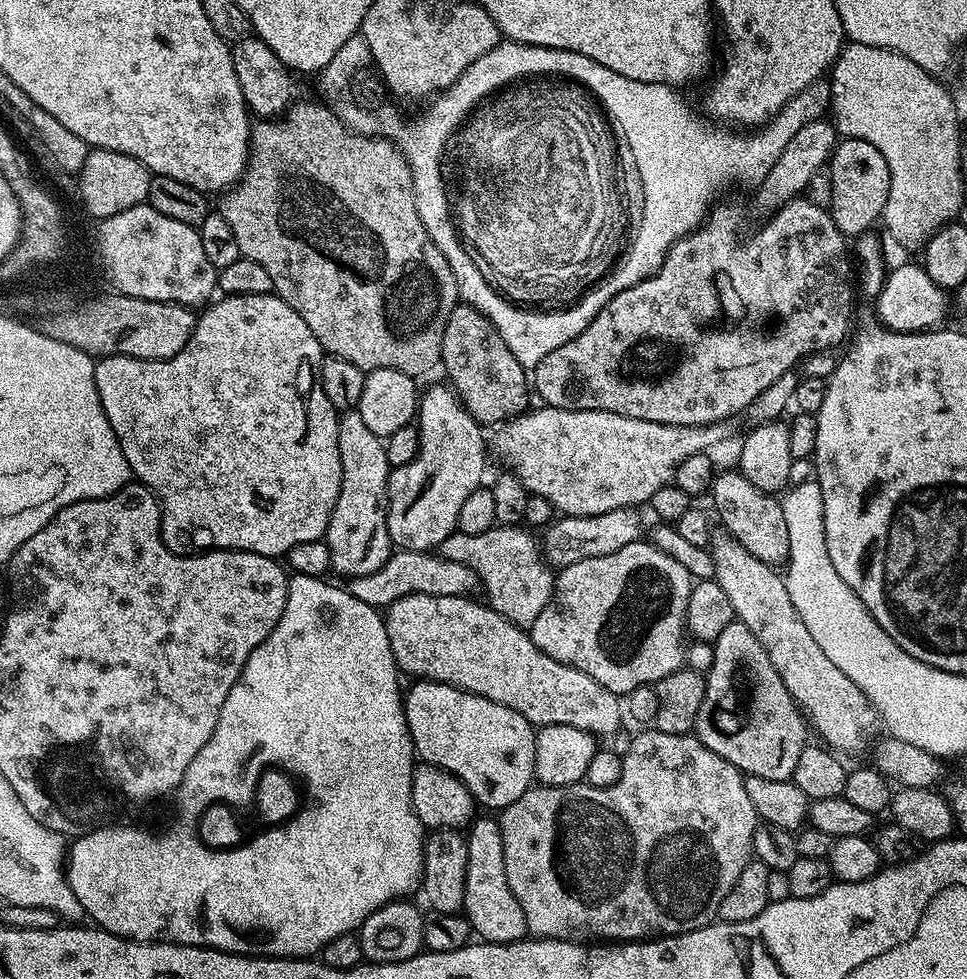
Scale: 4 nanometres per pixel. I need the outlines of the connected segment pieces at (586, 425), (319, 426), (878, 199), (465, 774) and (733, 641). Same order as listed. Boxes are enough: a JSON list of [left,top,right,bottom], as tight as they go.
[[499,407,737,516],[95,294,342,558],[830,139,890,238],[402,678,536,810],[694,622,806,780]]

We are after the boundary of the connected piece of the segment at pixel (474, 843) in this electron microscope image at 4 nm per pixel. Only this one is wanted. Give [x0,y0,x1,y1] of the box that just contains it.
[462,819,528,946]

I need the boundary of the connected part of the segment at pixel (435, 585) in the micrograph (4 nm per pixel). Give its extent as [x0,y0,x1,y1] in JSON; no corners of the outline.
[347,551,478,610]

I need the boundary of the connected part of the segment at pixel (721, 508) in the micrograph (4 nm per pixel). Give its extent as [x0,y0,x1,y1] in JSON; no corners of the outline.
[711,470,790,566]

